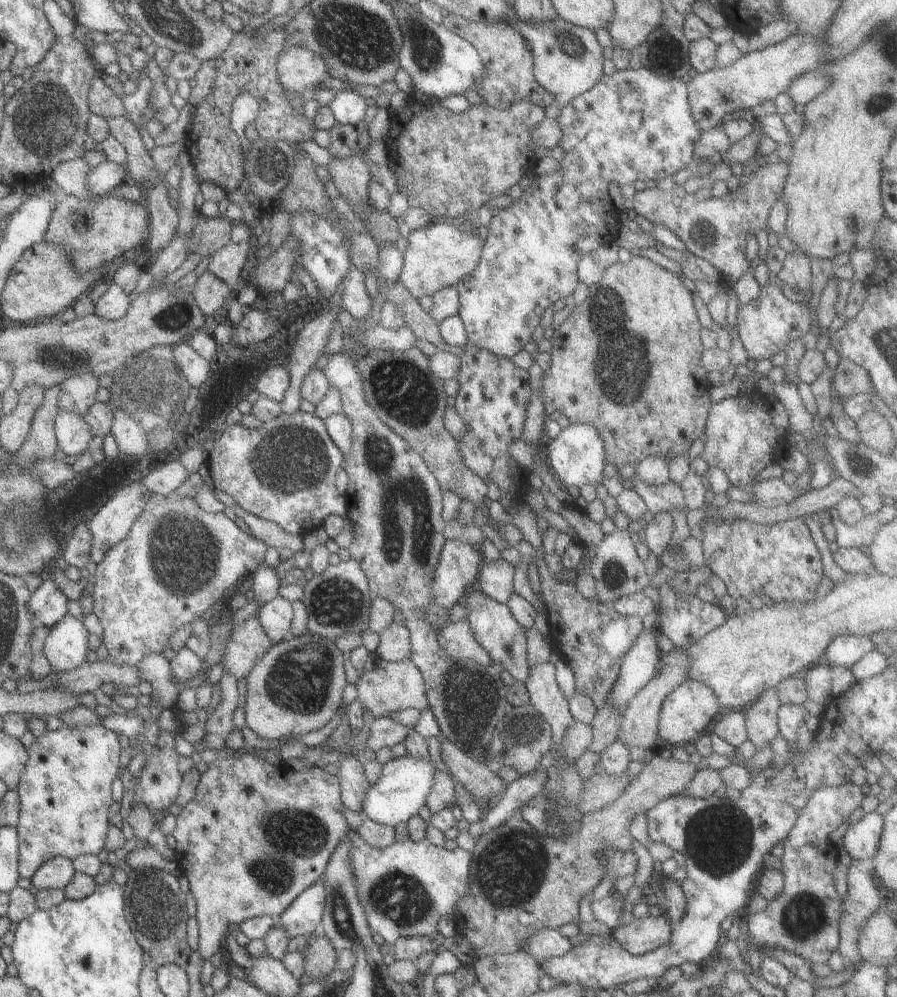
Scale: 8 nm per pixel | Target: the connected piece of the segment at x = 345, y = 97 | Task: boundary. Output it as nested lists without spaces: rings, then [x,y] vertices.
[[[337,91],[335,97],[327,104],[335,123],[355,125],[363,119],[365,100],[355,91]]]

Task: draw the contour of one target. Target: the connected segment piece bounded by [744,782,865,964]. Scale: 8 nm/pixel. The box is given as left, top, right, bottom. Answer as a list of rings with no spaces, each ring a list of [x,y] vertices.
[[[848,782],[837,787],[816,787],[806,799],[805,805],[797,814],[789,833],[780,841],[783,849],[783,854],[779,858],[781,868],[778,871],[782,877],[781,891],[772,900],[767,901],[766,906],[760,912],[744,916],[747,922],[746,938],[758,951],[763,945],[778,947],[799,956],[810,964],[825,963],[829,954],[836,951],[842,900],[835,891],[833,879],[835,867],[838,866],[838,849],[830,841],[829,834],[844,822],[848,822],[849,815],[861,805],[864,795],[865,790],[861,790],[861,788]]]

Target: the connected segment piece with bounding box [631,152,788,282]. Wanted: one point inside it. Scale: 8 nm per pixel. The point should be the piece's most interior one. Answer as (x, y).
(715, 230)

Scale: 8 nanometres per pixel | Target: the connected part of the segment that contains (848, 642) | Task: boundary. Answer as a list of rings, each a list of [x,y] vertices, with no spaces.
[[[840,635],[832,639],[818,664],[825,664],[833,669],[850,668],[852,665],[875,648],[875,643],[870,637]]]

